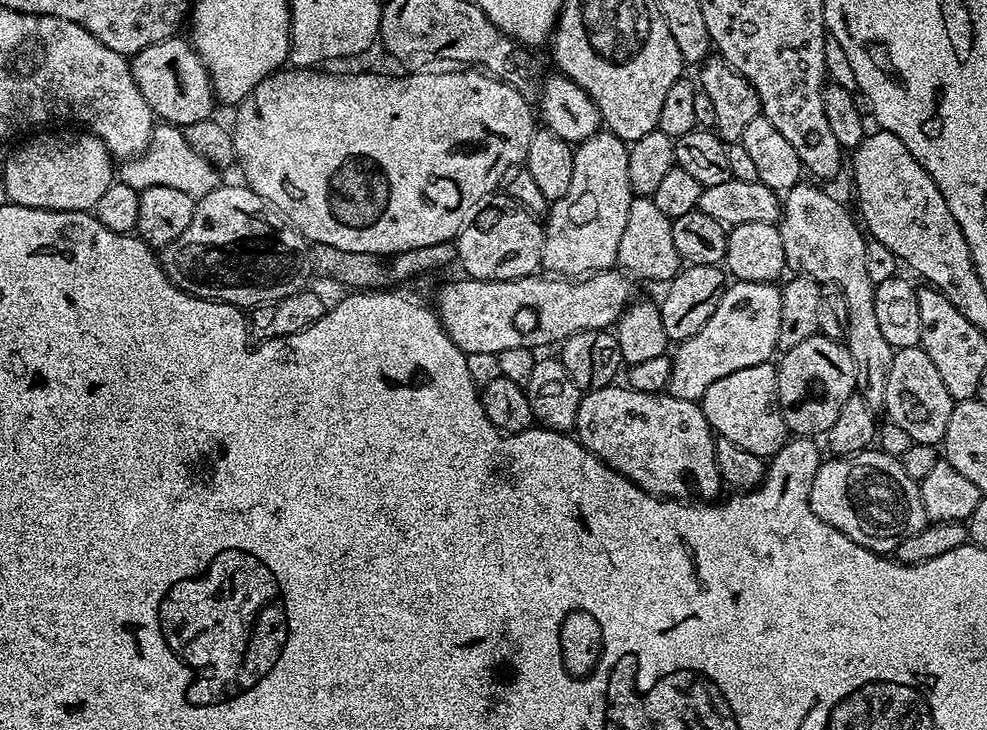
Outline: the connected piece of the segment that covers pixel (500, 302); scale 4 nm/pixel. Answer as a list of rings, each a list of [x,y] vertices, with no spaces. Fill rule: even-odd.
[[[620,270],[597,272],[589,275],[583,282],[576,278],[557,278],[552,274],[533,274],[517,280],[459,279],[441,286],[440,293],[436,296],[436,304],[434,300],[434,308],[454,346],[458,346],[472,358],[492,358],[497,352],[511,350],[513,346],[541,350],[547,344],[559,345],[575,332],[595,328],[611,329],[633,299],[632,288],[628,285],[629,277]]]

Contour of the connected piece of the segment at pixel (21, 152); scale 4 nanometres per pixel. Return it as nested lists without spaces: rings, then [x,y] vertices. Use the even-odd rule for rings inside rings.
[[[76,130],[73,136],[35,136],[33,135],[31,138],[28,138],[33,138],[33,140],[28,140],[21,148],[14,149],[4,160],[2,182],[6,186],[6,194],[9,201],[18,206],[30,206],[31,208],[41,208],[42,210],[50,210],[51,212],[92,212],[95,209],[98,198],[102,198],[102,194],[106,194],[108,187],[114,183],[114,157],[108,153],[107,146],[87,130]]]

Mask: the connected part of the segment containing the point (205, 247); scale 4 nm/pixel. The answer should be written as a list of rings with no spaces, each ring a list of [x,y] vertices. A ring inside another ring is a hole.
[[[224,182],[219,188],[210,190],[210,194],[197,199],[196,213],[194,218],[190,218],[190,226],[186,226],[180,237],[162,249],[162,263],[172,284],[186,294],[251,310],[261,304],[274,304],[309,287],[308,276],[313,275],[312,264],[308,260],[309,247],[304,235],[256,191],[240,182]]]

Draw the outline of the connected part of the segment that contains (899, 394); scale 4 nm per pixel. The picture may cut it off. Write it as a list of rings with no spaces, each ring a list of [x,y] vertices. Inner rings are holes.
[[[917,346],[893,351],[883,406],[891,423],[902,426],[902,430],[906,430],[915,443],[939,445],[948,429],[953,403],[952,395],[938,375],[938,369],[934,367],[934,362],[930,362],[923,348]]]

